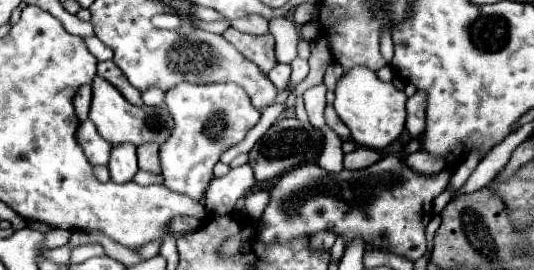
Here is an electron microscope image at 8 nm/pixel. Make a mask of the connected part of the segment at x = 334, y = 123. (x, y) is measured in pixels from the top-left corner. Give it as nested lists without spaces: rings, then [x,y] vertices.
[[[327,106],[325,108],[325,122],[327,122],[327,126],[331,128],[331,130],[335,130],[343,140],[347,140],[351,134],[349,134],[349,128],[339,120],[339,116],[335,114],[335,110],[333,110],[333,106]]]

